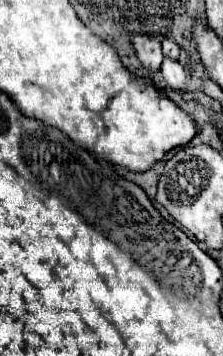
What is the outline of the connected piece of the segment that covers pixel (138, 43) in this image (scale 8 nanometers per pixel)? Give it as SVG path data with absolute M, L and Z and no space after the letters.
M136 34L136 38L132 38L132 46L134 46L138 60L142 62L146 70L150 72L160 70L164 56L162 56L160 42L156 42L156 38L148 38L148 34Z

